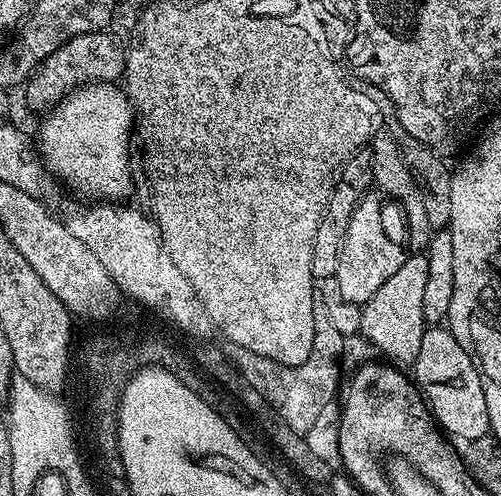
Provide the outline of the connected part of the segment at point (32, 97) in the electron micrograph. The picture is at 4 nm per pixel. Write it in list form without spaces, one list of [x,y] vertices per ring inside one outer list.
[[[93,31],[72,37],[41,62],[28,79],[25,100],[33,110],[44,111],[56,105],[71,90],[95,82],[116,83],[125,72],[125,50],[108,35],[108,31]]]

